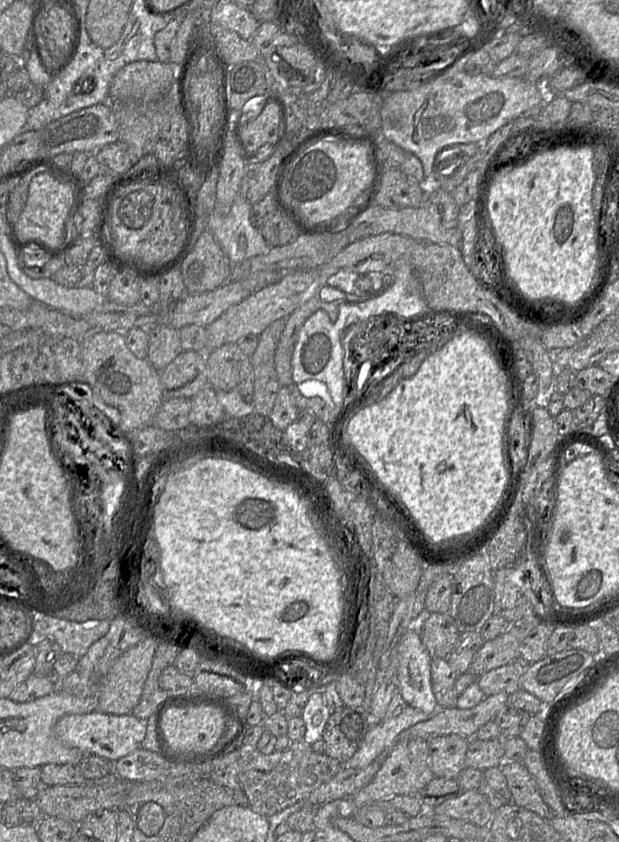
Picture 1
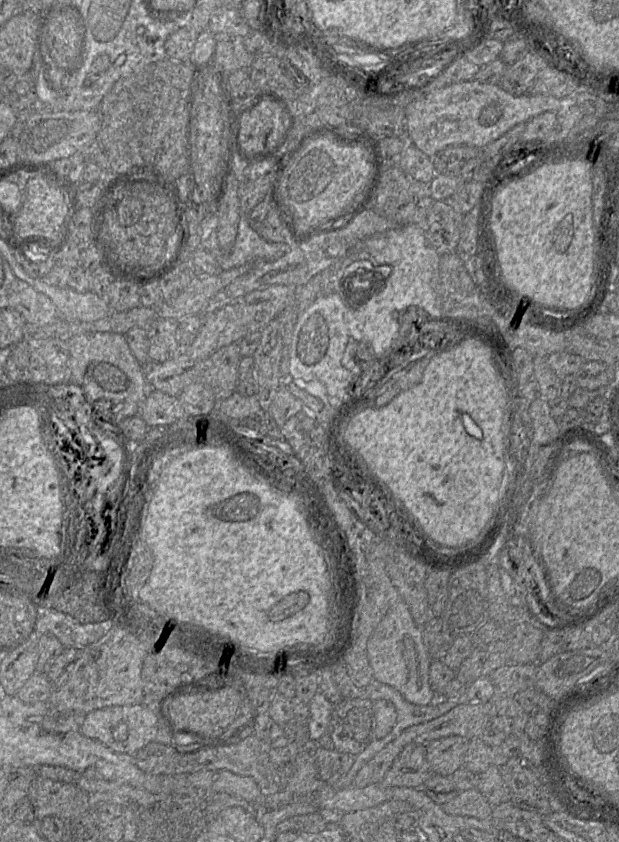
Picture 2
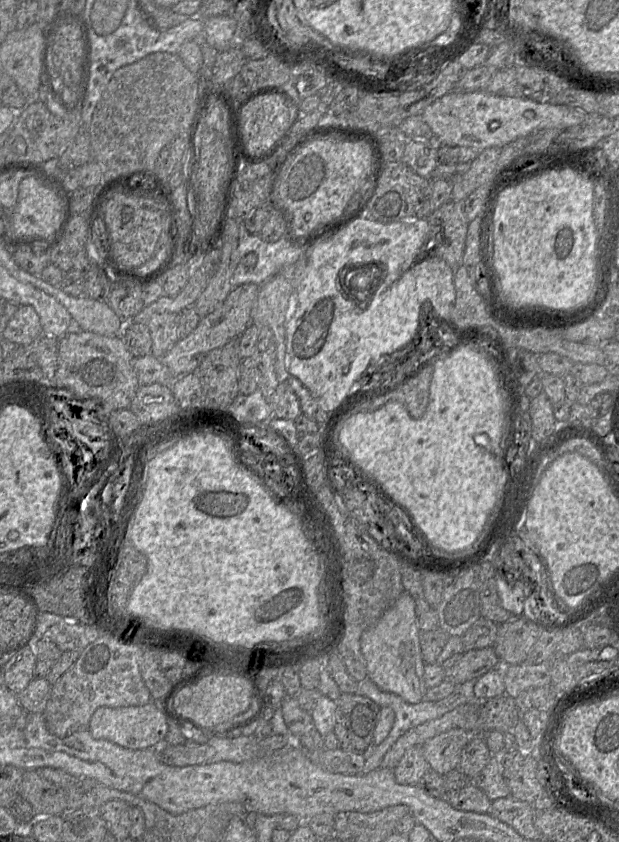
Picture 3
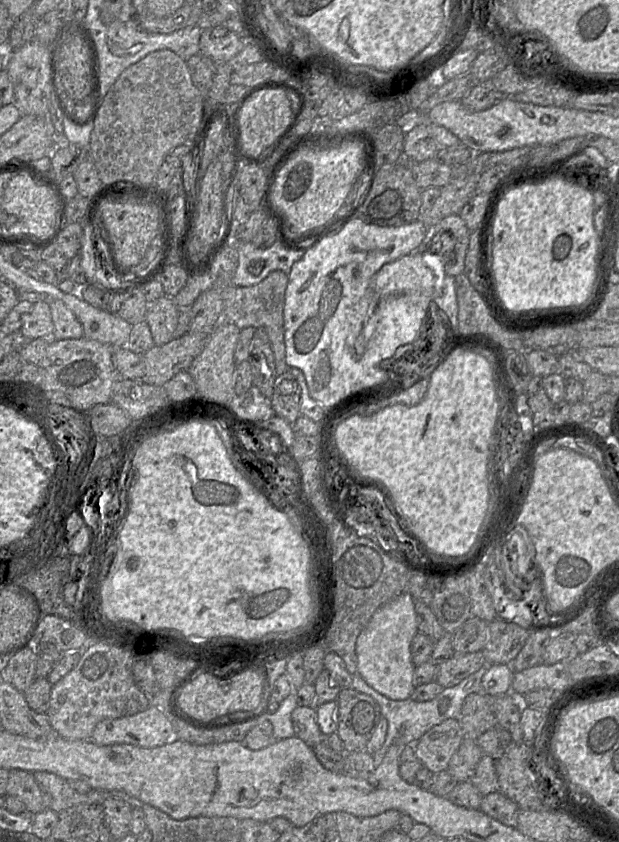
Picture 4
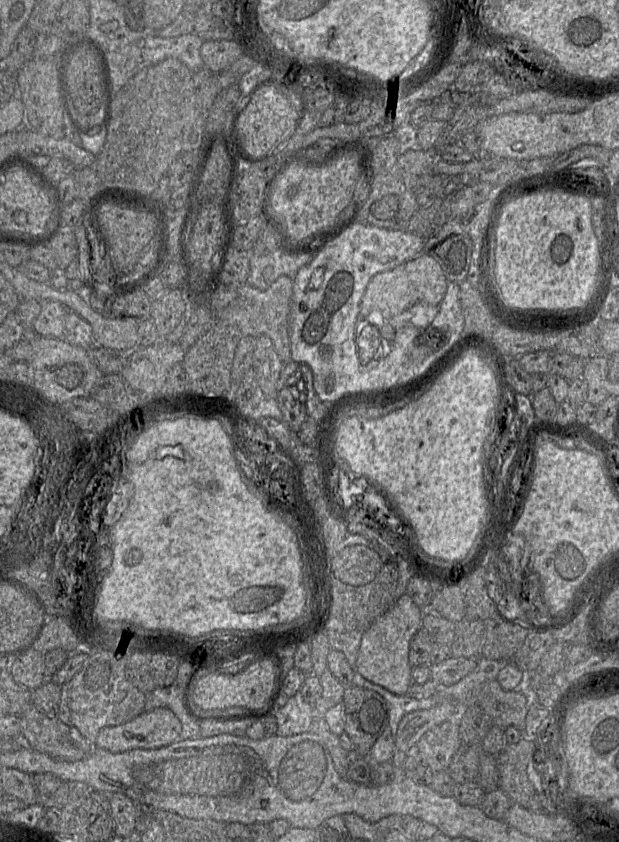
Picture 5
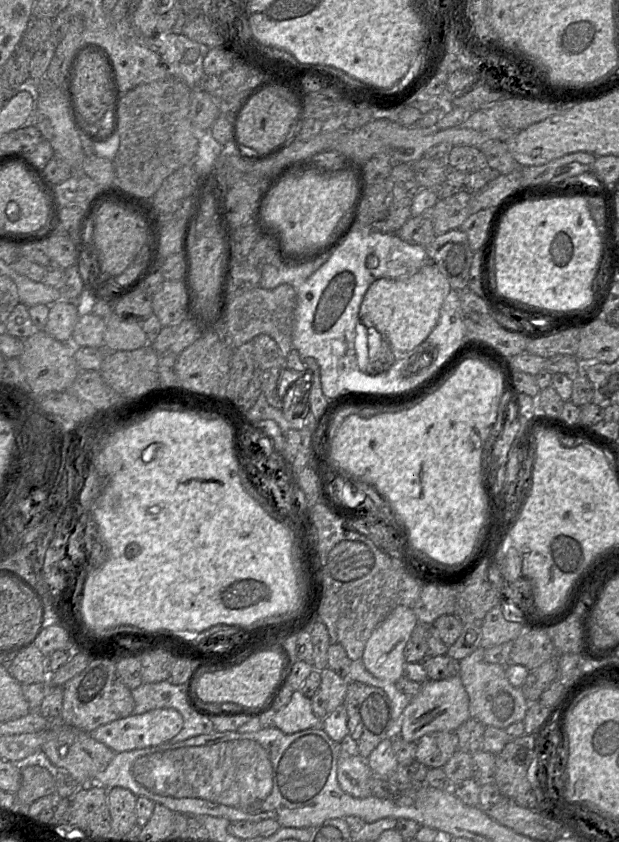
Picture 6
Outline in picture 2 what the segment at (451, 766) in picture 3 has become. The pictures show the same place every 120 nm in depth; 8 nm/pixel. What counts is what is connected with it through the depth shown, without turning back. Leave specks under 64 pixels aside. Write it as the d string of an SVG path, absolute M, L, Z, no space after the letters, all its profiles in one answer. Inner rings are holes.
M448 736L434 740L426 745L426 758L432 773L451 776L463 766L464 754L469 740L461 736Z

